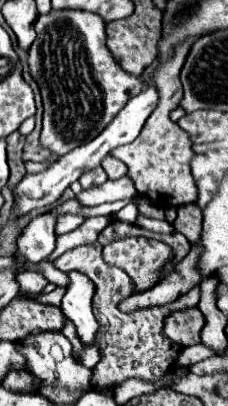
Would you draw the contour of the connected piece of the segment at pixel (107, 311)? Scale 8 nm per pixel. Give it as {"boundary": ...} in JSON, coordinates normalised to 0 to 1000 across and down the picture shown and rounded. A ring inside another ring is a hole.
{"boundary":[[[500,542],[430,586],[430,596],[386,601],[386,606],[351,606],[325,616],[298,616],[289,626],[272,626],[237,655],[254,665],[307,670],[360,670],[368,680],[395,680],[395,690],[421,704],[421,744],[412,744],[412,764],[421,764],[421,783],[439,783],[439,823],[421,828],[421,852],[447,862],[447,887],[430,892],[430,901],[404,911],[412,931],[404,931],[404,956],[509,956],[526,941],[561,936],[561,931],[605,931],[605,936],[693,936],[711,921],[754,916],[772,906],[772,882],[789,872],[789,852],[772,852],[737,828],[719,828],[711,813],[711,793],[719,778],[746,778],[781,764],[816,764],[816,759],[860,759],[868,739],[877,739],[877,709],[860,704],[842,719],[807,724],[807,734],[781,734],[772,744],[754,744],[754,754],[702,754],[702,759],[649,759],[649,764],[614,764],[596,773],[544,773],[518,764],[518,744],[535,734],[561,734],[588,724],[588,704],[579,704],[579,685],[561,685],[561,675],[509,655],[482,655],[456,645],[447,635],[447,611],[500,591],[553,586],[553,581],[640,581],[640,586],[702,586],[711,596],[737,596],[754,606],[754,616],[772,616],[772,640],[789,645],[789,635],[807,635],[833,621],[833,596],[816,591],[807,576],[789,571],[754,571],[754,576],[675,576],[658,567],[632,567],[596,552],[544,552],[526,542]]]}

